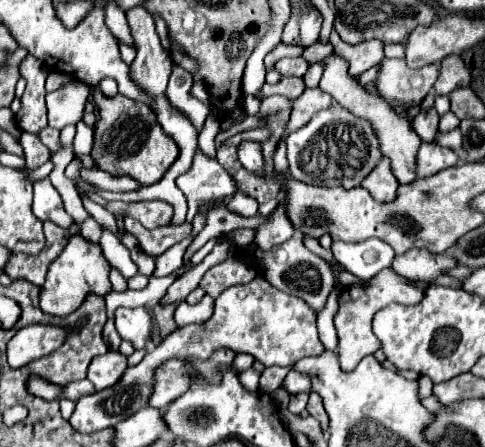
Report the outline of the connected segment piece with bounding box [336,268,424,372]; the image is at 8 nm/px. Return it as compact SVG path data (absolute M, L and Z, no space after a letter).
M390 268L376 274L366 286L352 286L350 292L346 288L340 294L340 310L338 310L338 348L336 348L336 354L338 354L340 368L344 372L348 372L364 356L374 354L380 348L380 342L376 340L376 336L372 336L372 318L380 308L384 308L392 302L418 304L422 300L422 294L424 292L420 288L414 288L412 284L408 284L406 278L394 274Z

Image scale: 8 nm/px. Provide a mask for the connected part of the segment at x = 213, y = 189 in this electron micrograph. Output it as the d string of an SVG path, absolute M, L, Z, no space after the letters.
M200 150L194 154L190 170L176 178L176 186L188 198L186 221L189 223L196 216L196 200L220 200L238 192L234 178L218 164L218 160Z

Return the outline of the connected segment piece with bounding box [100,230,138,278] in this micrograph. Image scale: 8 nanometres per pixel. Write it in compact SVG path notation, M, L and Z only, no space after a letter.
M104 230L102 232L102 238L100 238L100 246L104 250L104 256L106 260L112 264L112 268L116 268L124 278L132 278L134 274L138 274L136 270L136 264L130 260L130 252L120 244L120 240Z

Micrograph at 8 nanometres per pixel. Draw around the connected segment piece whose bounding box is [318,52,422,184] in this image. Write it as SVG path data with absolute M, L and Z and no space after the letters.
M336 52L326 56L322 60L324 64L324 72L322 72L322 78L320 78L320 84L318 88L322 92L328 92L340 106L344 106L346 110L350 110L354 116L360 116L364 120L368 120L374 128L374 134L380 142L380 152L382 156L386 156L390 160L390 166L392 166L392 174L396 176L396 180L400 184L410 184L412 180L416 180L416 174L414 174L414 168L416 168L416 152L422 144L422 140L416 136L416 132L412 130L410 122L406 118L400 118L386 100L370 94L366 88L362 88L350 74L348 74L348 62L338 56Z

